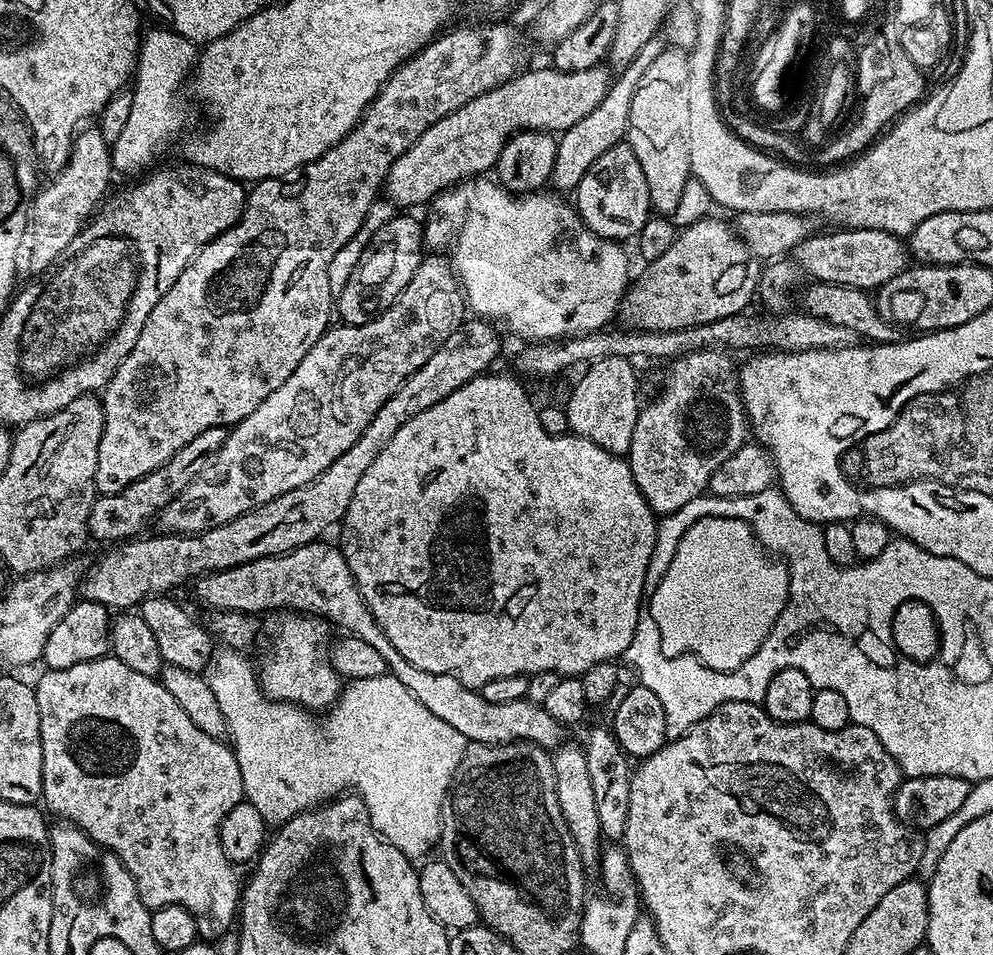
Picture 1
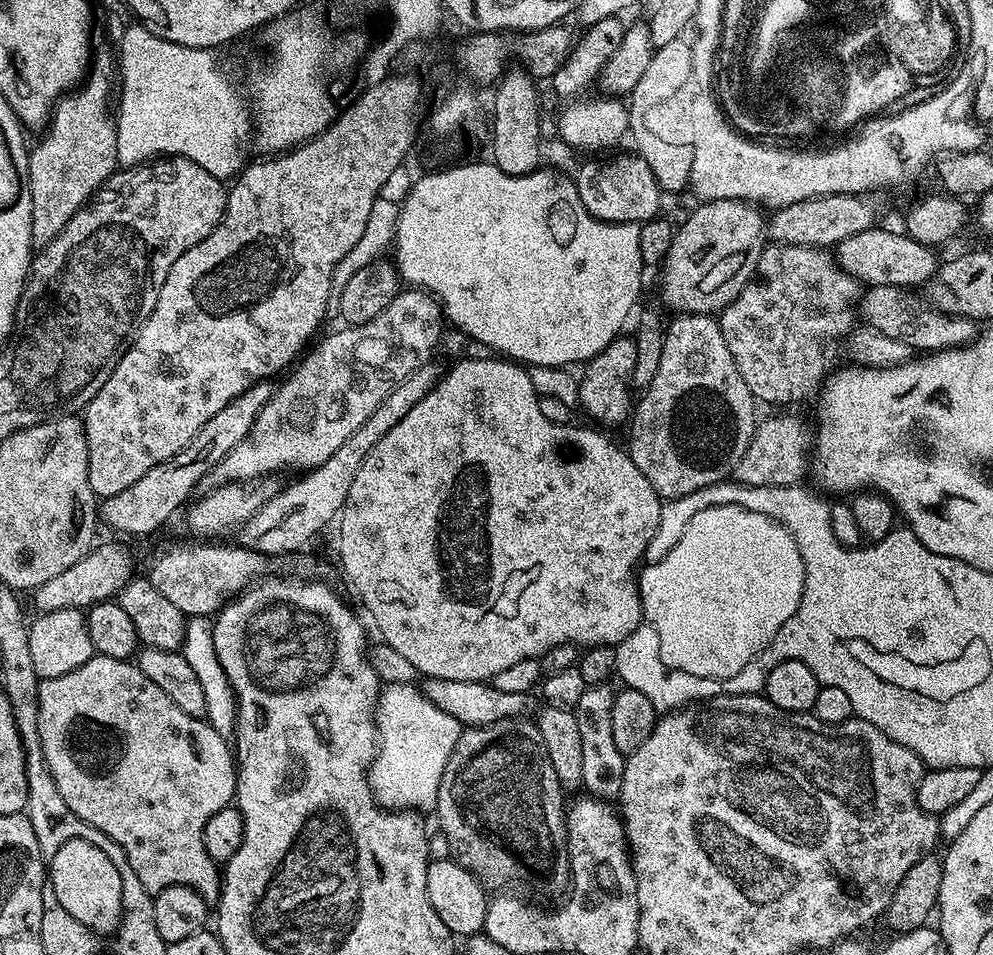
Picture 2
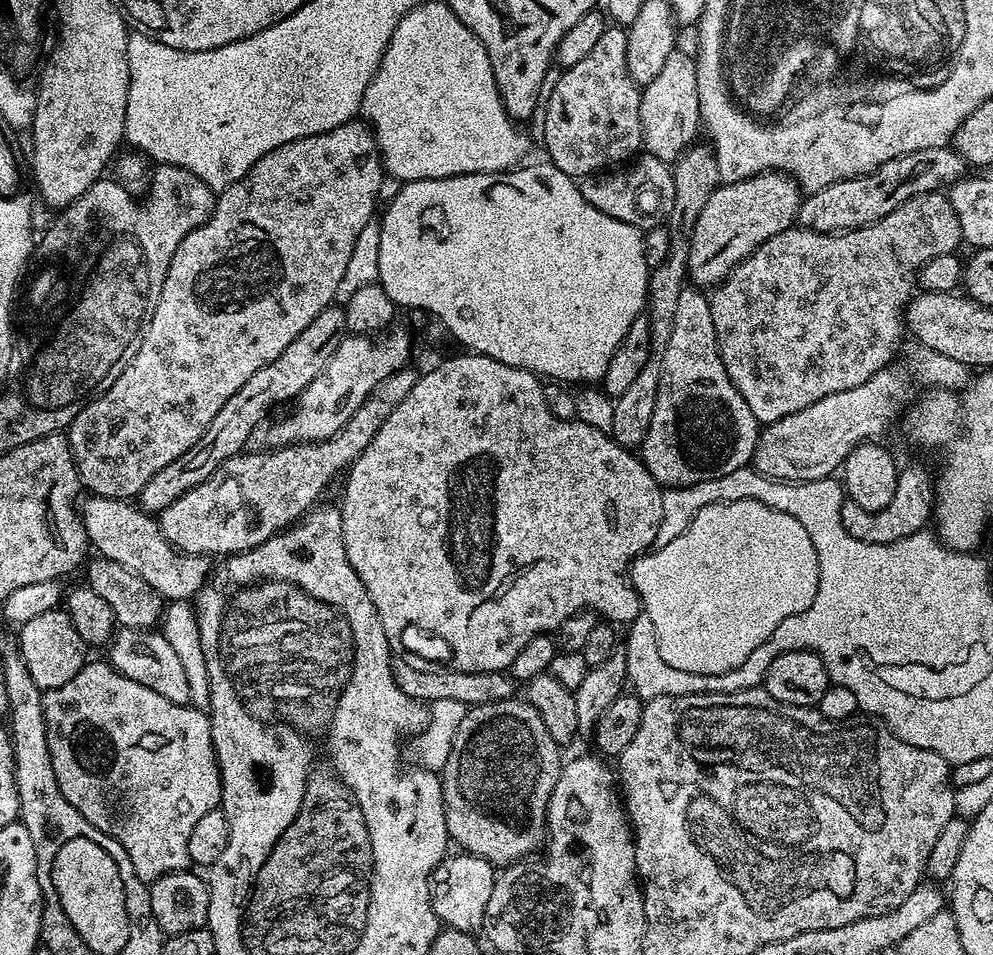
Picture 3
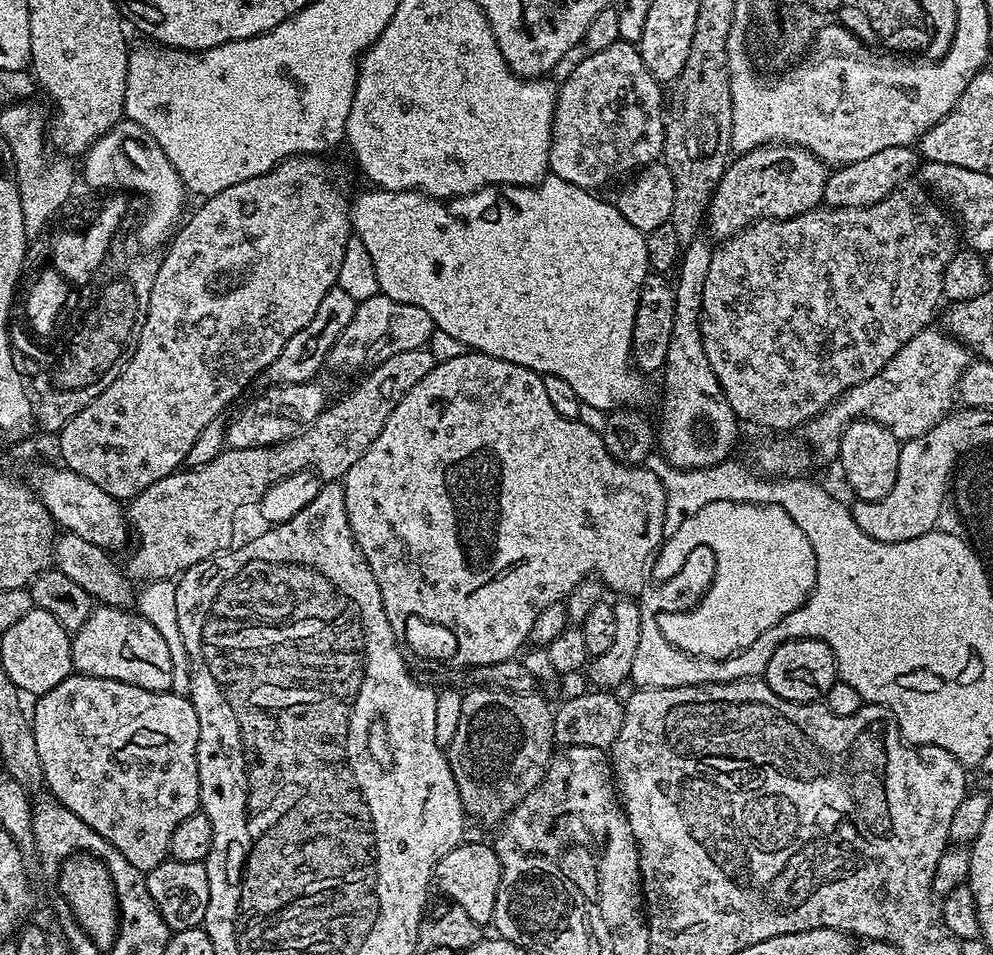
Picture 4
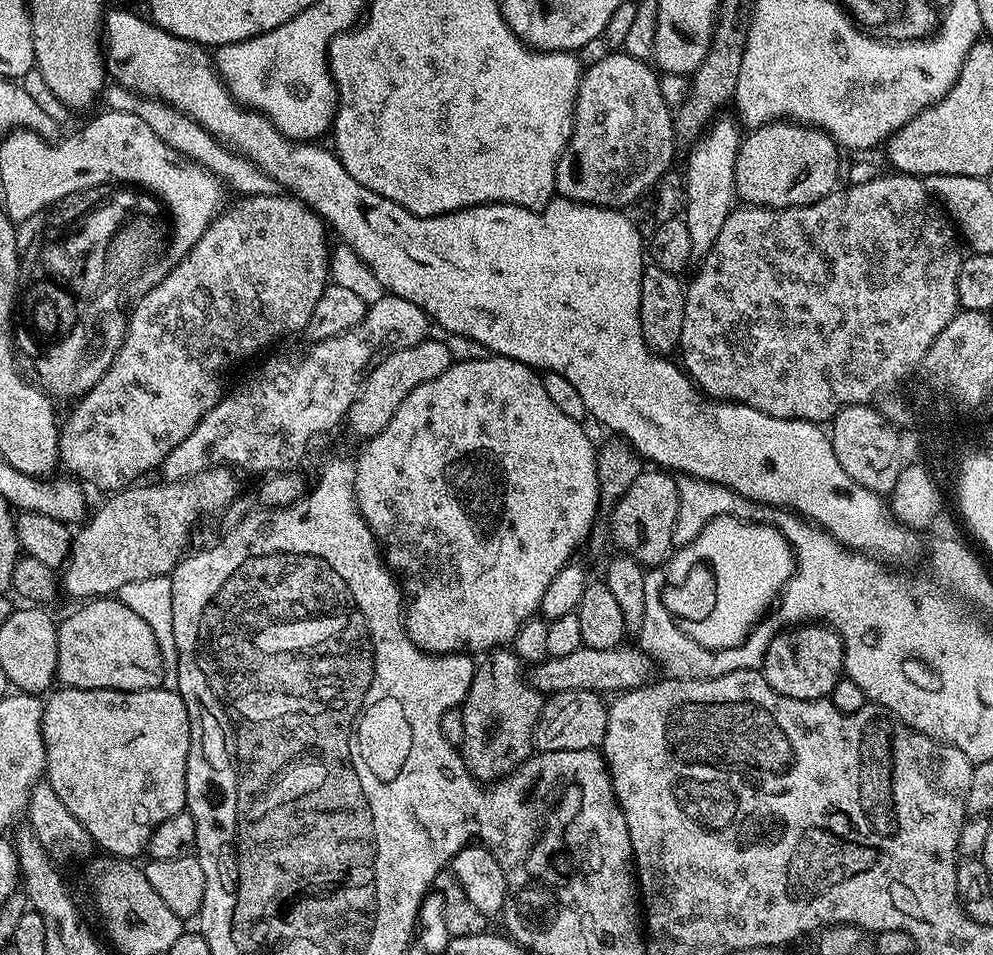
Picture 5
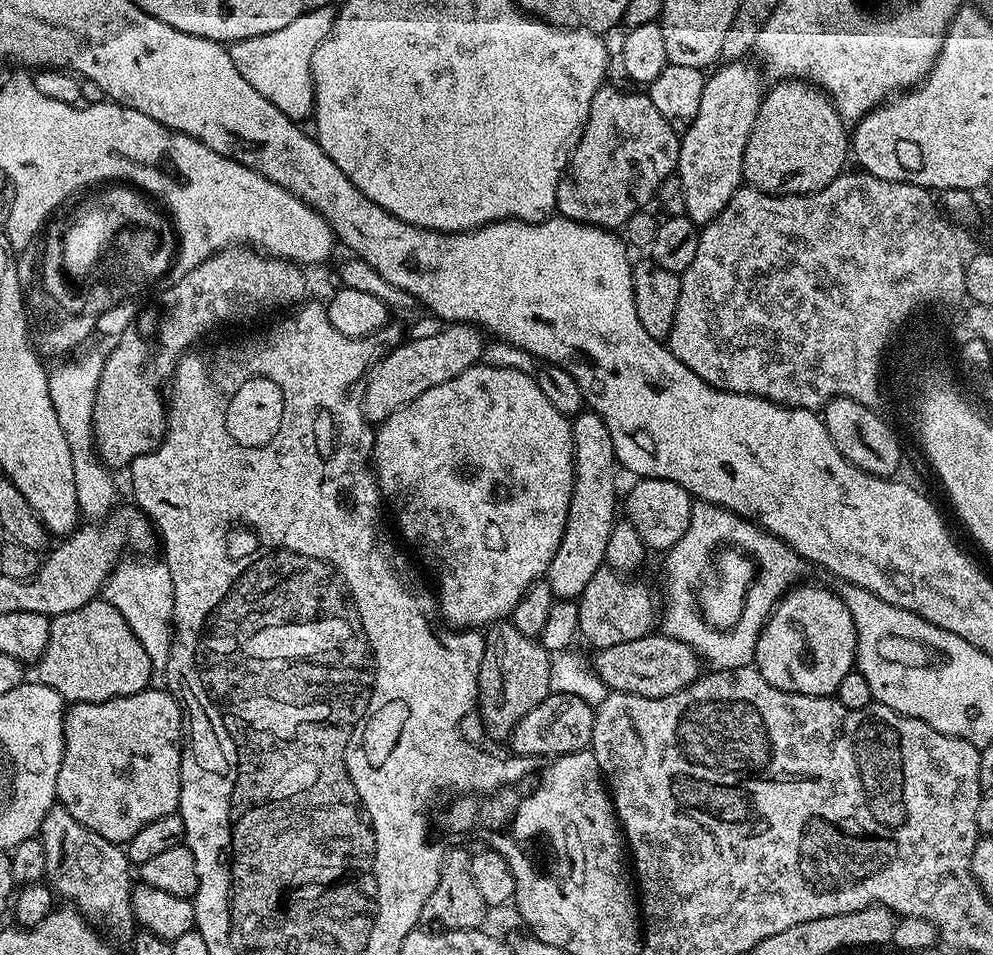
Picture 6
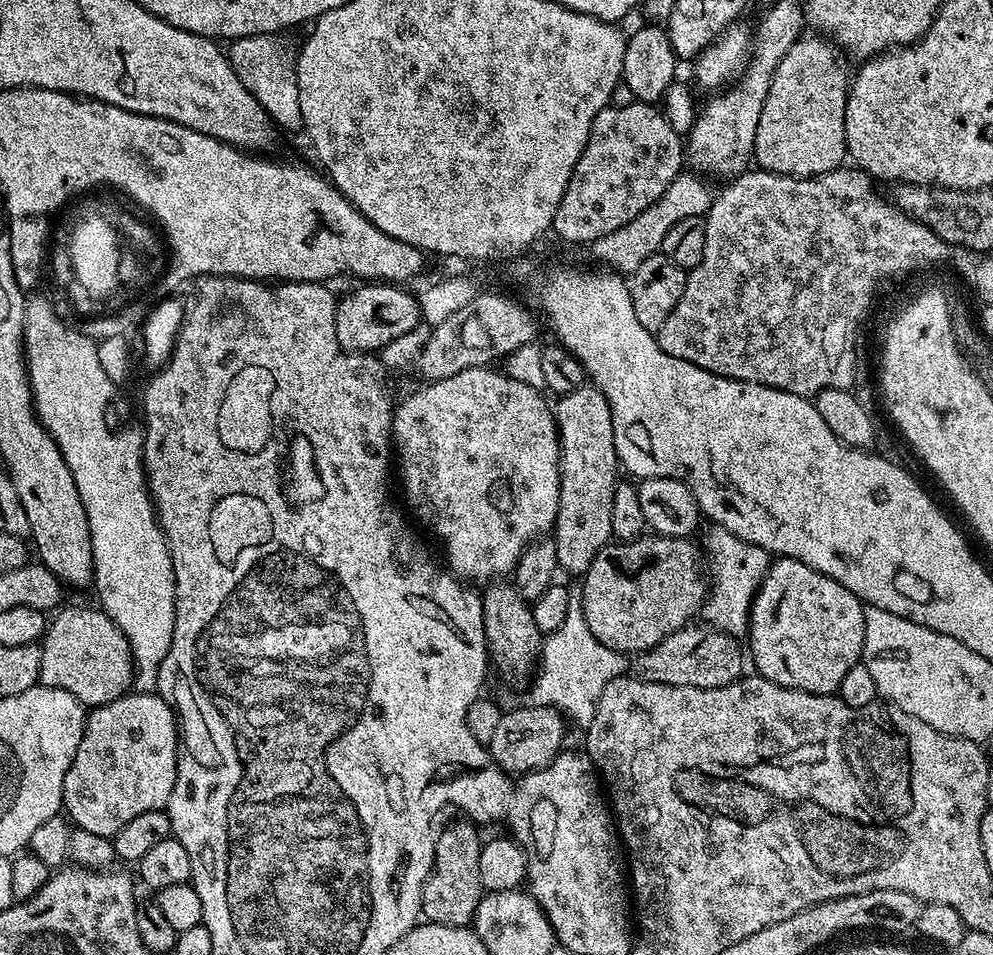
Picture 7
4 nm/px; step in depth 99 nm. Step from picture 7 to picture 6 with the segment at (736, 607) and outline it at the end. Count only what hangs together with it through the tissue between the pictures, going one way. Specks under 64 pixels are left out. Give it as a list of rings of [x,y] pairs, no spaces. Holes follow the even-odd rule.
[[[696,500],[693,503],[686,534],[682,534],[682,538],[678,538],[678,542],[674,542],[674,546],[663,553],[662,560],[664,596],[668,599],[662,604],[663,635],[678,642],[686,642],[686,646],[690,646],[690,650],[694,650],[712,670],[747,668],[755,661],[758,638],[766,626],[768,615],[788,589],[797,587],[805,579],[804,568],[806,569],[805,560],[786,542],[782,542],[765,528],[759,528],[757,524],[743,520],[738,514],[705,500]],[[725,546],[749,557],[754,565],[754,575],[738,622],[732,628],[721,630],[712,627],[698,615],[697,601],[696,604],[692,601],[692,576],[704,571],[711,560],[713,563],[714,553]]]

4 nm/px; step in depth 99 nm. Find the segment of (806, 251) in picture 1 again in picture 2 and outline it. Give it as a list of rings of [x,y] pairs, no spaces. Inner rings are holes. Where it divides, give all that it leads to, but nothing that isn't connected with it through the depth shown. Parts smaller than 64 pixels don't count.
[[[877,226],[870,230],[862,230],[862,234],[854,234],[836,245],[834,255],[840,269],[859,280],[863,285],[896,286],[905,290],[916,290],[927,285],[936,275],[938,259],[931,247],[918,242],[912,236],[891,232],[888,228]]]

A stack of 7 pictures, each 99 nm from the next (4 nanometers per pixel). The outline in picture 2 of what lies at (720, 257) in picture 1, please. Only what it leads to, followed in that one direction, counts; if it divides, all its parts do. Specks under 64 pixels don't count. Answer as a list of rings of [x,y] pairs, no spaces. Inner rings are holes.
[[[706,200],[697,203],[697,208],[689,214],[684,220],[684,225],[679,225],[676,228],[676,237],[670,246],[670,254],[666,254],[662,267],[659,269],[660,275],[660,300],[659,303],[665,309],[673,308],[673,313],[683,314],[685,312],[693,312],[694,314],[706,314],[707,316],[719,314],[724,311],[724,307],[730,302],[734,302],[734,298],[738,298],[741,290],[748,285],[749,280],[753,279],[756,274],[756,267],[760,261],[760,256],[763,254],[766,247],[766,216],[757,205],[750,204],[746,200]]]

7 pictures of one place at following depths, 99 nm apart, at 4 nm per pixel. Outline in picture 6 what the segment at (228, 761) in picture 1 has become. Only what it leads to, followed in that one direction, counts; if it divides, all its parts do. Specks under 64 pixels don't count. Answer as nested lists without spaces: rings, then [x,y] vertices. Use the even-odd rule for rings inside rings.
[[[149,686],[140,693],[130,694],[129,696],[115,697],[112,700],[100,701],[100,702],[86,702],[85,704],[73,703],[71,707],[64,713],[64,757],[62,758],[62,766],[58,770],[58,786],[56,787],[56,799],[58,804],[69,811],[84,827],[89,827],[93,832],[100,834],[102,837],[109,839],[110,842],[118,845],[127,845],[130,838],[134,838],[134,834],[138,834],[138,830],[142,830],[142,826],[150,826],[150,822],[154,822],[154,818],[162,818],[163,816],[173,815],[180,807],[180,757],[182,755],[182,740],[180,744],[180,732],[185,731],[186,728],[186,716],[182,711],[182,705],[173,693],[167,690],[161,690],[159,692],[156,686]]]

